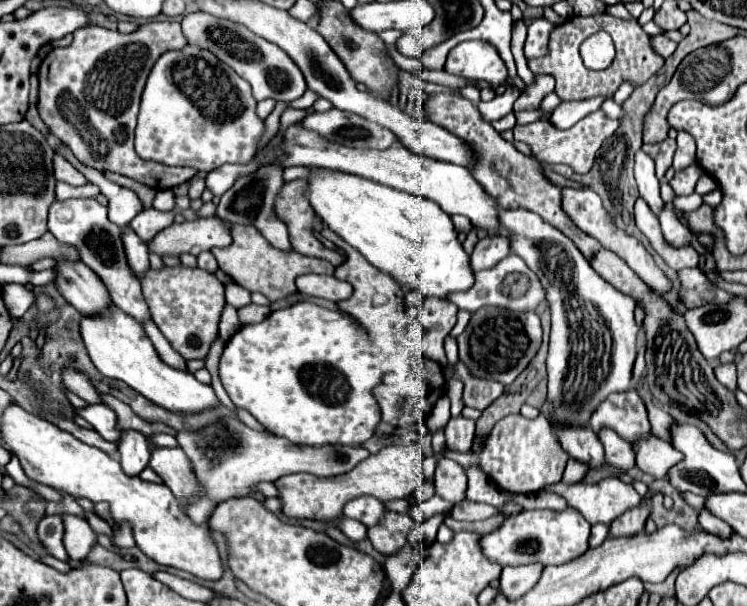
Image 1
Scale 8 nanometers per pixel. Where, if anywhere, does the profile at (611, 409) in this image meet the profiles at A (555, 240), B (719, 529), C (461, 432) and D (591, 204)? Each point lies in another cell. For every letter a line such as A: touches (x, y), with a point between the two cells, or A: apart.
A: touches (604, 400)
B: apart
C: apart
D: apart

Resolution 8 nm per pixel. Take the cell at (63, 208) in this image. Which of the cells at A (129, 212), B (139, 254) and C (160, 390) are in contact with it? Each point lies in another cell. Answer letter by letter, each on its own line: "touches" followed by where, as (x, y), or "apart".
A: touches (111, 220)
B: touches (125, 258)
C: touches (126, 313)

